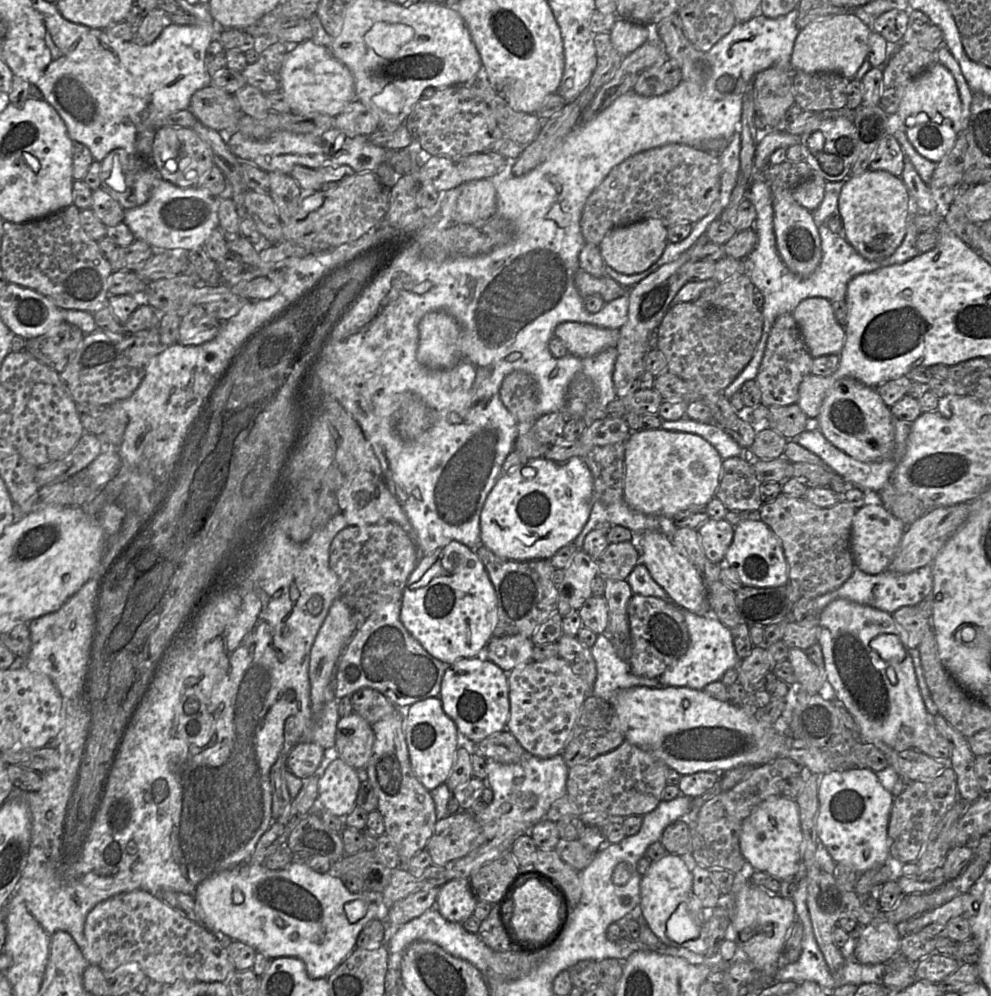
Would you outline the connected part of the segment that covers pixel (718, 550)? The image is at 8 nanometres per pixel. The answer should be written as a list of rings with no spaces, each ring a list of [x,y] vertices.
[[[710,518],[697,530],[701,546],[709,561],[723,566],[725,554],[733,540],[734,527],[725,519]]]

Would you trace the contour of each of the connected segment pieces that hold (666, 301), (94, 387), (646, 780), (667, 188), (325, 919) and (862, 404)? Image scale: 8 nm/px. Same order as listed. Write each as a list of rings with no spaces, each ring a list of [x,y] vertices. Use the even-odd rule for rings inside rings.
[[[690,249],[628,289],[628,317],[619,329],[619,339],[615,347],[617,358],[612,377],[618,398],[625,397],[637,388],[639,379],[646,371],[645,356],[650,348],[649,337],[656,332],[679,290],[691,281],[686,274],[686,262],[690,260],[689,252]]]
[[[157,326],[129,334],[97,329],[84,336],[72,359],[59,373],[76,404],[111,405],[129,398],[138,388],[150,360],[165,350]]]
[[[625,740],[614,750],[584,764],[569,768],[566,781],[567,794],[581,814],[604,814],[617,817],[644,816],[653,811],[662,801],[662,792],[667,785],[665,780],[667,767],[664,762],[656,759],[647,751]]]
[[[667,144],[660,147],[652,148],[641,152],[627,159],[622,164],[615,167],[610,174],[602,181],[602,183],[592,192],[586,201],[581,216],[581,231],[586,243],[599,246],[602,239],[613,229],[627,226],[629,224],[641,221],[643,219],[655,218],[660,220],[666,227],[678,224],[689,223],[695,224],[701,220],[709,212],[712,204],[718,198],[721,187],[721,167],[718,154],[702,149],[701,147],[693,147],[685,144]]]
[[[295,862],[281,870],[246,863],[207,878],[197,886],[193,895],[203,913],[202,925],[208,930],[243,942],[271,959],[298,958],[304,962],[306,972],[312,979],[327,978],[346,959],[356,948],[361,930],[376,919],[379,905],[384,905],[381,892],[364,890],[351,893],[339,876],[321,874],[306,863]]]
[[[852,378],[838,380],[824,399],[819,416],[819,430],[835,447],[862,462],[875,462],[892,455],[894,425],[891,409],[875,387]]]

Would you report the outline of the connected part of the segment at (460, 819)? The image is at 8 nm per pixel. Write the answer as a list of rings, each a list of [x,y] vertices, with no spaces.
[[[461,810],[437,820],[426,850],[433,864],[444,865],[468,855],[486,842],[475,815]]]

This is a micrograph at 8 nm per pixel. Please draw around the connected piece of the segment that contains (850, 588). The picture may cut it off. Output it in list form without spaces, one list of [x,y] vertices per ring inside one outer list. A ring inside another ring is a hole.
[[[927,564],[909,573],[896,573],[886,569],[879,574],[868,574],[856,566],[851,576],[838,589],[815,598],[816,609],[821,612],[831,601],[845,598],[859,604],[894,613],[903,606],[916,606],[933,590],[933,568]]]

